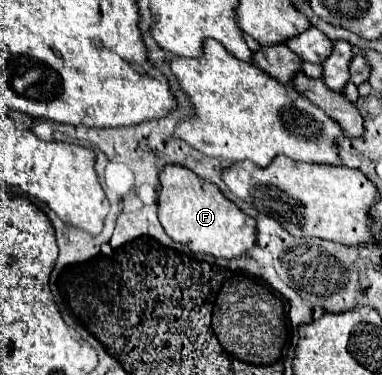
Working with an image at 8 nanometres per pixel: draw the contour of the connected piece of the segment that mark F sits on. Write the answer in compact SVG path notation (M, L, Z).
M168 163L168 167L160 171L158 179L160 179L158 217L160 217L160 223L162 223L164 231L176 243L188 245L192 251L204 251L204 253L210 253L214 257L224 257L224 259L240 257L256 243L256 223L254 223L254 219L248 217L244 211L240 211L230 199L226 199L214 183L200 179L190 169L182 167L182 165L176 165L176 163Z

